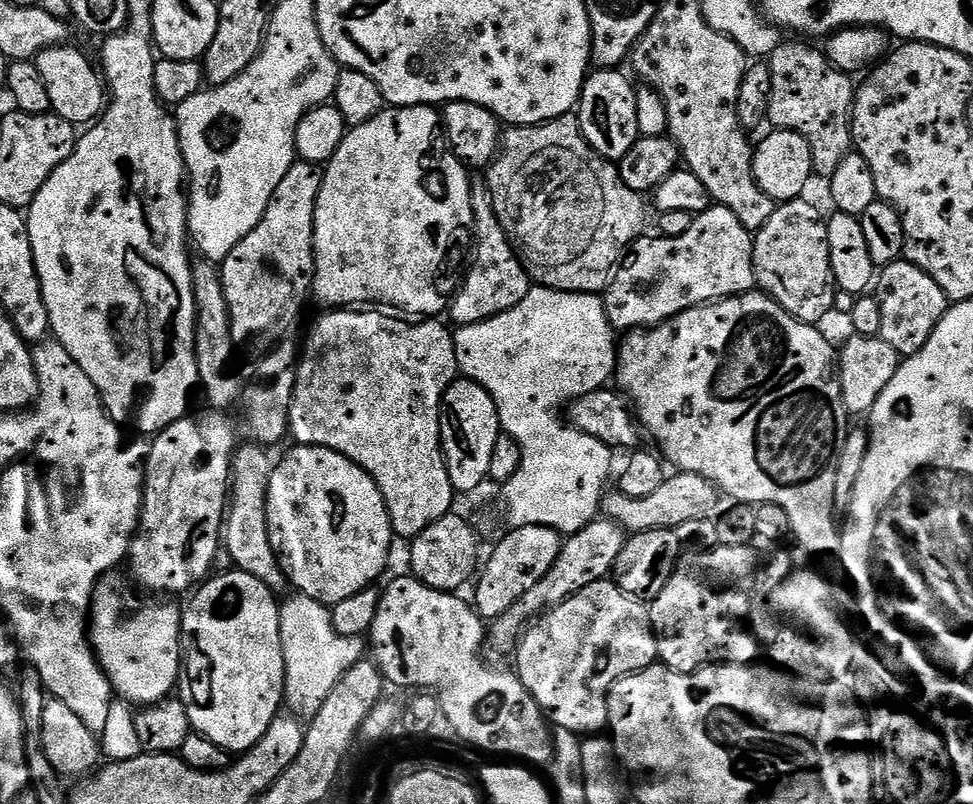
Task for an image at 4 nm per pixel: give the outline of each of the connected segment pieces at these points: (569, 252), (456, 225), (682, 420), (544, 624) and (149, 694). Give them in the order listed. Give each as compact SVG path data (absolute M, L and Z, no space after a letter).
M569 114L559 116L553 120L548 120L544 124L534 124L531 126L512 126L503 133L500 147L496 153L496 159L488 165L486 169L486 179L490 198L494 206L494 214L502 226L504 233L508 235L508 240L516 255L520 257L520 265L528 273L528 279L533 285L542 288L553 288L559 292L590 292L600 294L607 289L609 280L614 275L614 269L623 261L626 253L631 249L637 240L641 239L644 228L644 200L641 193L630 190L626 182L622 182L620 169L613 161L605 160L586 142L586 138L580 129L579 115Z
M419 104L413 108L393 108L388 106L380 111L374 118L370 118L366 122L349 127L344 133L344 137L338 146L338 150L334 154L334 158L329 160L324 168L322 190L318 190L318 202L316 203L316 209L314 210L314 258L316 259L316 269L314 270L314 278L312 279L312 296L314 297L315 303L317 300L318 303L325 304L323 307L328 310L340 310L345 306L384 306L380 304L389 304L392 308L401 308L401 310L404 311L401 313L407 314L412 318L436 318L441 315L439 312L447 313L452 303L452 297L455 296L457 288L459 288L462 283L462 273L465 271L466 261L469 259L470 253L474 248L476 215L472 209L472 199L470 198L471 189L472 182L469 169L466 167L464 161L459 160L459 158L453 154L451 148L448 147L446 128L442 123L441 113L437 111L435 107L427 104Z
M759 290L743 292L741 296L727 296L725 300L715 300L713 304L699 304L697 308L680 312L674 318L647 331L629 331L625 335L628 337L625 340L623 337L616 349L614 380L615 383L620 383L619 391L626 397L641 429L647 435L648 432L652 435L659 455L671 467L673 464L673 469L706 478L716 487L717 493L724 495L725 492L730 498L729 501L737 504L780 506L790 518L791 539L796 540L797 546L820 560L835 561L840 555L842 528L838 520L836 524L838 513L834 502L834 478L838 474L840 447L844 445L844 437L850 431L850 417L842 402L837 349L832 349L831 342L820 330L815 324L803 324L801 320L782 310L778 302L774 302Z
M611 579L599 580L539 617L521 636L514 649L515 656L514 671L522 686L526 686L556 728L577 734L603 733L608 726L608 691L624 676L657 663L656 635L649 605L626 595Z
M113 570L108 575L102 577L96 587L96 593L92 596L92 611L90 613L90 643L92 650L100 662L100 669L108 676L108 681L112 683L112 691L117 697L129 700L135 706L151 706L159 704L162 700L167 700L173 695L180 679L180 617L181 609L175 608L172 604L144 604L137 612L132 612L132 592L128 589L129 581L120 577L119 571Z

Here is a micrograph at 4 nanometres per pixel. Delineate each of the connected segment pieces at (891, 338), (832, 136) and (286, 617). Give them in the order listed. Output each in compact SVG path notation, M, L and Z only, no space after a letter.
M903 258L879 269L874 295L882 306L882 330L879 337L894 346L902 358L918 354L918 350L926 346L930 334L934 334L938 322L950 307L948 295L942 286L938 286L938 282L934 282L926 270L918 270L918 266Z
M781 42L770 57L772 70L772 89L770 90L770 110L767 123L773 129L785 132L797 132L806 138L812 155L812 170L817 177L831 178L834 170L838 170L842 158L853 151L852 143L852 101L856 98L857 85L852 84L853 77L842 72L828 60L818 47L811 48L808 44L788 44Z
M292 594L288 601L283 601L280 604L280 633L282 634L282 650L284 651L284 704L287 707L292 707L293 709L289 709L293 713L304 718L311 718L314 714L318 714L322 702L326 702L330 690L334 690L336 683L358 661L365 659L365 637L338 634L338 630L334 630L332 625L332 614L329 605L299 594Z

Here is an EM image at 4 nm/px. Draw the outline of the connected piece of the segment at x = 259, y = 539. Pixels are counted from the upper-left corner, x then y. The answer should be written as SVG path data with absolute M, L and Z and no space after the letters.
M248 442L248 445L237 447L232 458L230 473L230 507L226 512L226 523L222 533L222 548L233 560L235 567L246 574L254 574L258 582L262 582L274 594L280 594L286 588L286 577L280 568L278 558L274 554L274 546L270 546L270 530L268 529L268 483L272 477L274 460L267 456L263 447Z

